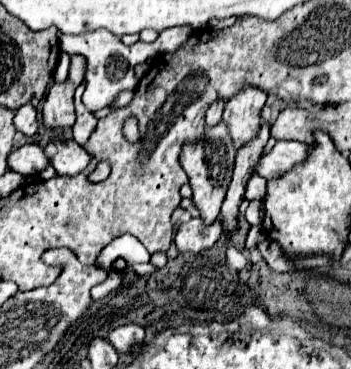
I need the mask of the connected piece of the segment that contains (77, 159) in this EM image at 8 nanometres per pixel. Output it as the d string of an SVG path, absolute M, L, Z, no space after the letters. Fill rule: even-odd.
M60 141L56 143L56 149L58 151L50 161L58 175L78 175L90 163L90 153L86 153L86 149L76 141Z

